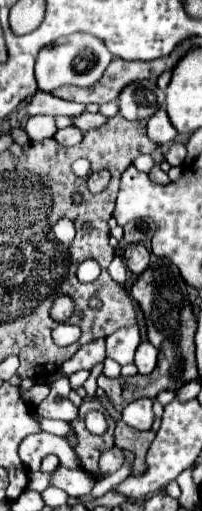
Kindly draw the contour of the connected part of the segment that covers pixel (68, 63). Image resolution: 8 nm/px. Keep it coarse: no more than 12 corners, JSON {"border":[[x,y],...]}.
{"border":[[90,34],[46,46],[36,60],[44,92],[90,88],[112,54]]}

